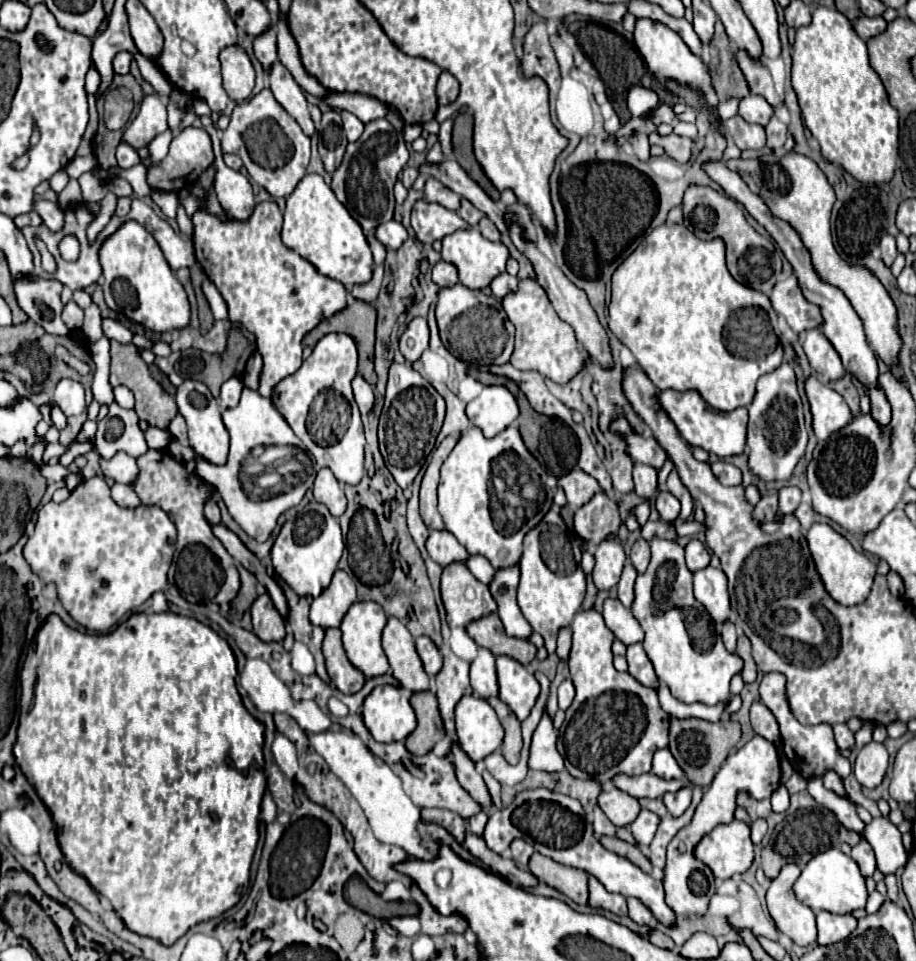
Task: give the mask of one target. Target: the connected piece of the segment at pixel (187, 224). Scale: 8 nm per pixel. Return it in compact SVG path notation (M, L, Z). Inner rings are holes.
M179 204L179 210L177 210L177 224L179 224L179 230L183 236L191 238L191 232L193 232L193 222L191 218L185 214L185 208Z

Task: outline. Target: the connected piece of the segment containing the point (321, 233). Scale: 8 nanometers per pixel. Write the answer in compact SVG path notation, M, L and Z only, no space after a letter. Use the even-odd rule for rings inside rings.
M307 174L287 196L281 238L287 248L311 262L319 274L341 282L345 288L367 284L373 276L373 254L361 224L345 210L319 174Z

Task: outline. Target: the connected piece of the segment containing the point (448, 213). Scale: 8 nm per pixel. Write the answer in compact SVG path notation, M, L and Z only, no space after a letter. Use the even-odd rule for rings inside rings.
M419 200L413 206L411 212L411 226L417 234L417 238L425 244L433 244L435 240L441 240L455 230L467 230L469 224L453 210L445 210L443 206L429 204L425 200Z

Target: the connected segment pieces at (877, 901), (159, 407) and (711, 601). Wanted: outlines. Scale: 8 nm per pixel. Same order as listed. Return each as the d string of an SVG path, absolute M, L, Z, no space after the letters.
M875 890L875 892L871 892L871 894L869 894L869 900L867 900L865 910L867 910L869 914L873 914L873 912L877 912L877 910L883 906L883 902L885 902L885 900L887 900L887 898Z
M111 340L111 376L109 376L109 382L111 382L111 386L123 384L123 386L127 386L135 394L135 412L149 426L167 428L169 422L177 416L175 400L161 388L161 384L157 380L153 380L153 376L149 372L149 366L139 356L139 348L137 346L133 346L133 344L119 344L117 340Z
M709 566L705 570L695 572L693 576L695 576L695 598L707 608L709 616L717 624L727 622L731 616L731 602L725 572Z

